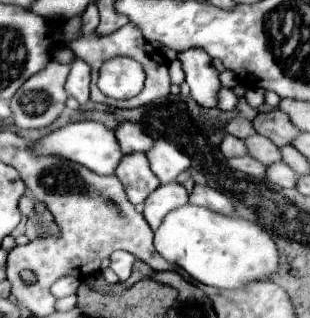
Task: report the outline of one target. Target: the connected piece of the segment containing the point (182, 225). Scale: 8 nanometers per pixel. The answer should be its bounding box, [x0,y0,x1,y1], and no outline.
[154,205,278,289]

